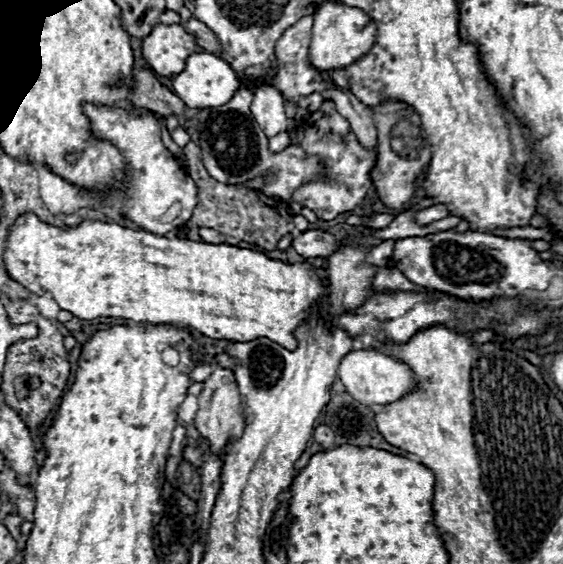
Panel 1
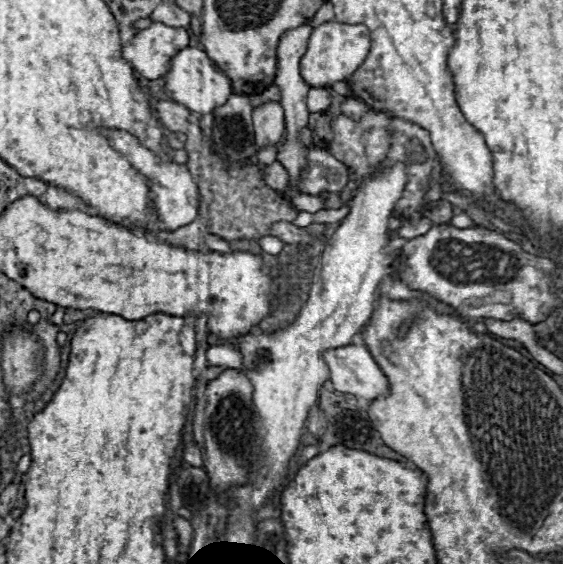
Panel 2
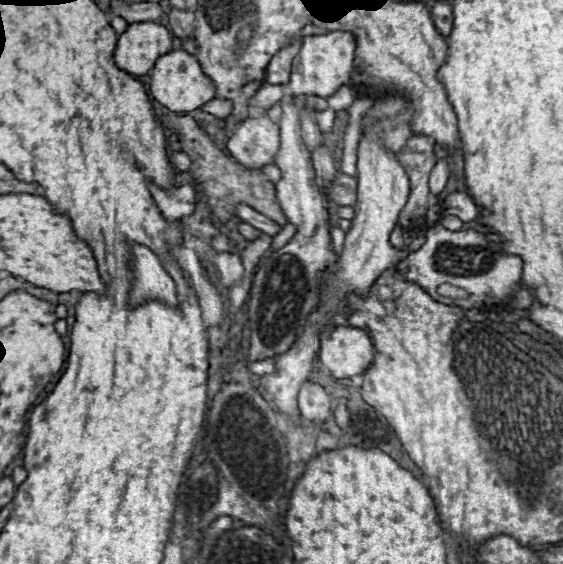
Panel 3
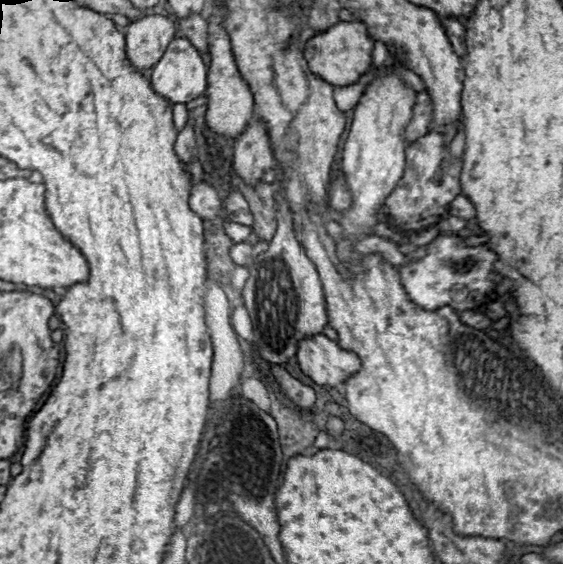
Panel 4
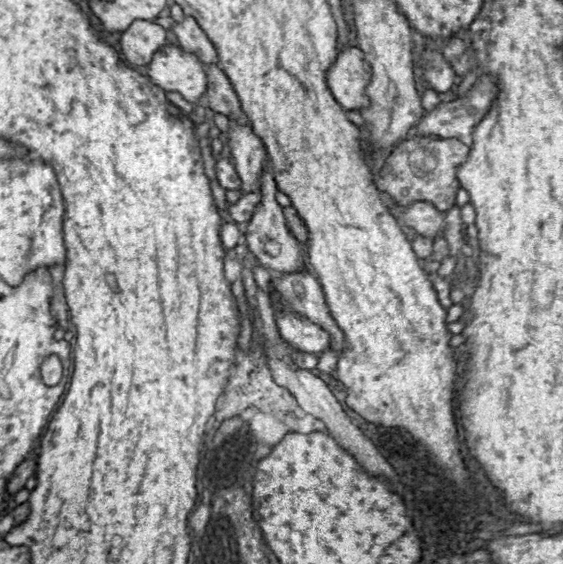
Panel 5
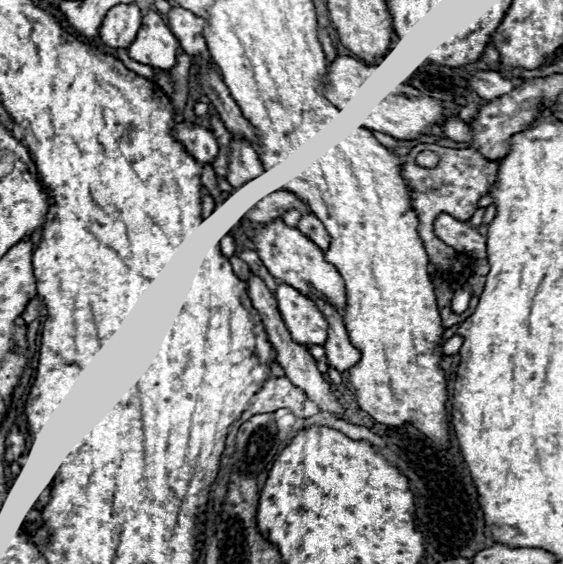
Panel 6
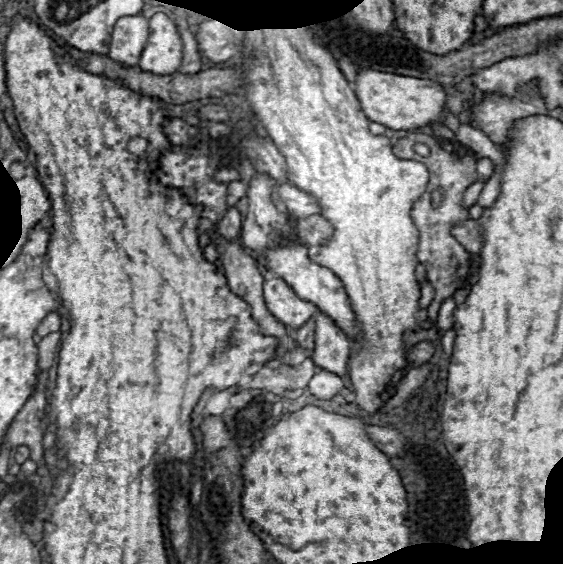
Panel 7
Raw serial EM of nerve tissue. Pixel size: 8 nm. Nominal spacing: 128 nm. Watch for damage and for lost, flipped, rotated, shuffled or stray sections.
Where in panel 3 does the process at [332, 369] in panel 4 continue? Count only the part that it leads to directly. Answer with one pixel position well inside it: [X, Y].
[346, 350]

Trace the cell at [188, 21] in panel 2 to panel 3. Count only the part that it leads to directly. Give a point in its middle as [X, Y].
[148, 12]

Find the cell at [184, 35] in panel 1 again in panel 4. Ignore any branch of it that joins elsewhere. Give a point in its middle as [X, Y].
[148, 41]

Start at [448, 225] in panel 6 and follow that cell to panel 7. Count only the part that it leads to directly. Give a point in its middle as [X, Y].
[467, 233]

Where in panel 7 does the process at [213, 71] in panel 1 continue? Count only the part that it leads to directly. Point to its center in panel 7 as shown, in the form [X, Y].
[163, 54]

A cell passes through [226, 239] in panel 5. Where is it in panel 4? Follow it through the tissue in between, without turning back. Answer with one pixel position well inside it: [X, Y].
[237, 232]

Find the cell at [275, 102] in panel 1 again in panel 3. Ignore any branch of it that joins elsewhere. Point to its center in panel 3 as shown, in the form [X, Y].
[252, 147]

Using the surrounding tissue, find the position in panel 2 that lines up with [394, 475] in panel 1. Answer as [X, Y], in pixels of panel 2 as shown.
[397, 479]

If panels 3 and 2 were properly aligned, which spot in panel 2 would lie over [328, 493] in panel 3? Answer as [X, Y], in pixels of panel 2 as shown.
[311, 480]

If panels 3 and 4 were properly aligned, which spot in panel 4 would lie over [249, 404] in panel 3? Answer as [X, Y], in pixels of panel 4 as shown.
[249, 403]

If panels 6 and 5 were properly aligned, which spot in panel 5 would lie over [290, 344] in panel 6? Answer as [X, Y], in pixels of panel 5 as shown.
[275, 336]

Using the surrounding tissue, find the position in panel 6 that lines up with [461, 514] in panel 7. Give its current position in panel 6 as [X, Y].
[466, 521]

